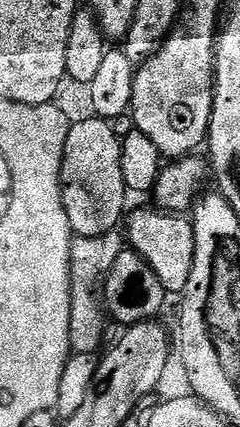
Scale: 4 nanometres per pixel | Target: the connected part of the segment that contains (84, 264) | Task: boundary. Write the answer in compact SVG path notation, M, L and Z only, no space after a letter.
M118 231L101 236L75 237L71 243L71 309L70 343L76 354L87 355L95 352L105 333L107 320L105 283L117 255L124 252L125 239Z

